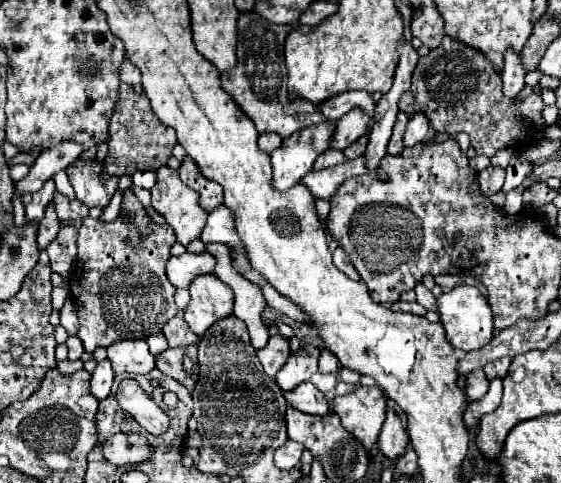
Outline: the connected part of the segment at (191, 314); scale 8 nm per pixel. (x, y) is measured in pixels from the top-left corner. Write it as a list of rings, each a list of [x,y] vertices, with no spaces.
[[[215,274],[197,276],[191,282],[191,302],[185,308],[185,322],[201,336],[207,328],[233,314],[233,290]]]

